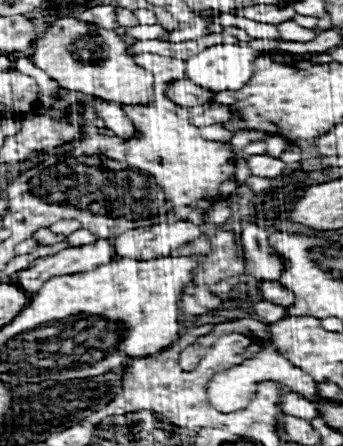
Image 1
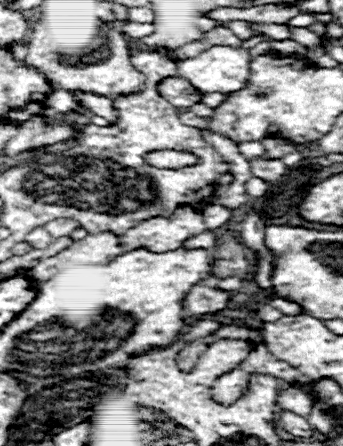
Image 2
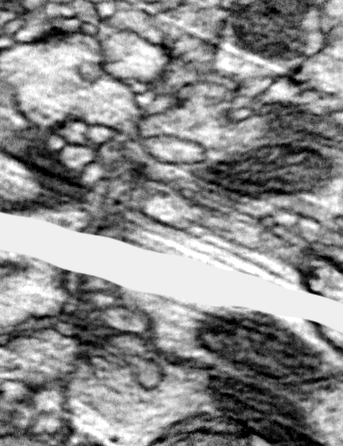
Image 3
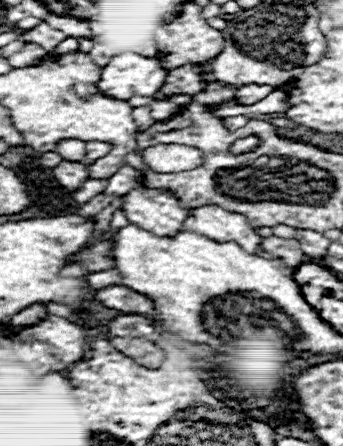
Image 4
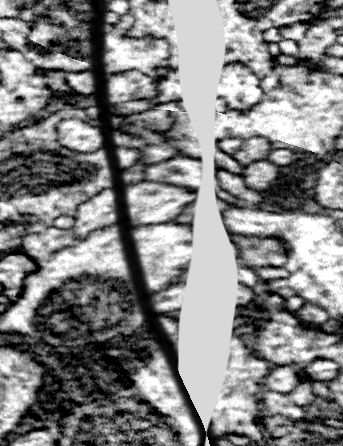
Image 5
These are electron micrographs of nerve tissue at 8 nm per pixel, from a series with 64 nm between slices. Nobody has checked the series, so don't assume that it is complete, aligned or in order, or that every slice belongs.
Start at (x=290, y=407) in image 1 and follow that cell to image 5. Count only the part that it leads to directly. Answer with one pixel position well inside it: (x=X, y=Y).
(x=283, y=378)

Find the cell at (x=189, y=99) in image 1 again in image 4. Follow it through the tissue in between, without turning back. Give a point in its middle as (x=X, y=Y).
(x=187, y=79)

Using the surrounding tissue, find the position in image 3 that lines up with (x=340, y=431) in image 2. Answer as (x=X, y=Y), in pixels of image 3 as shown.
(x=1, y=434)

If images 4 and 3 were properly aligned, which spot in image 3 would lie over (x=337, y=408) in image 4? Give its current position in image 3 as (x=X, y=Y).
(x=332, y=426)

